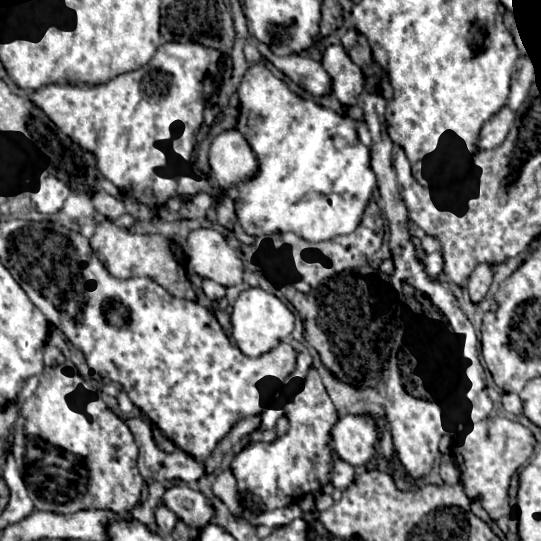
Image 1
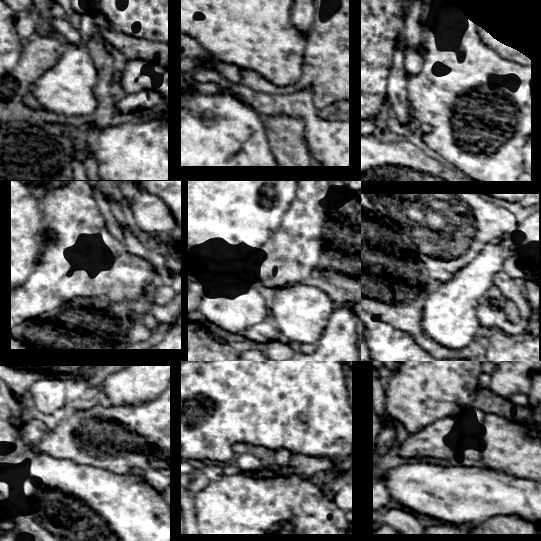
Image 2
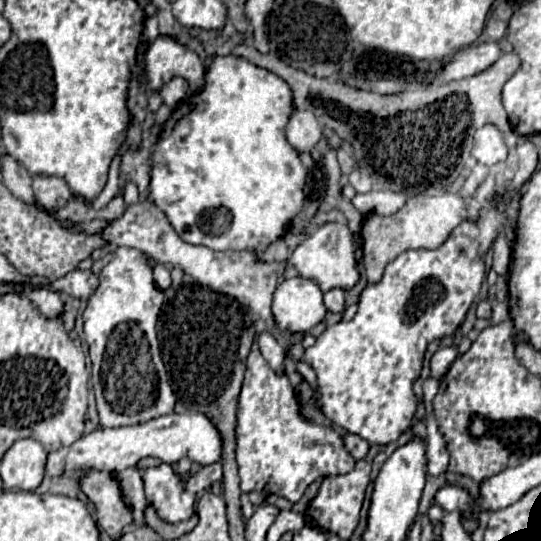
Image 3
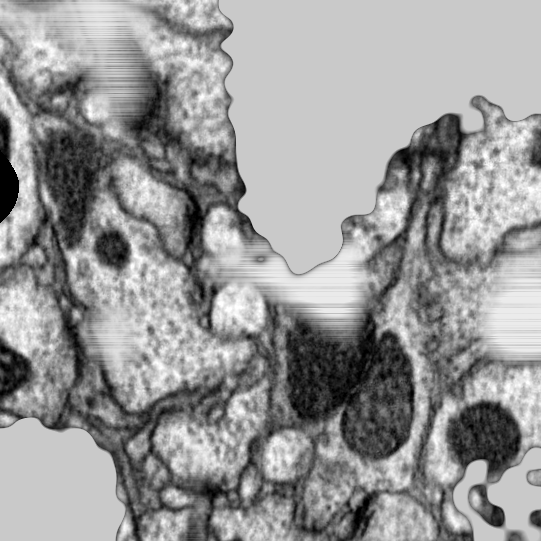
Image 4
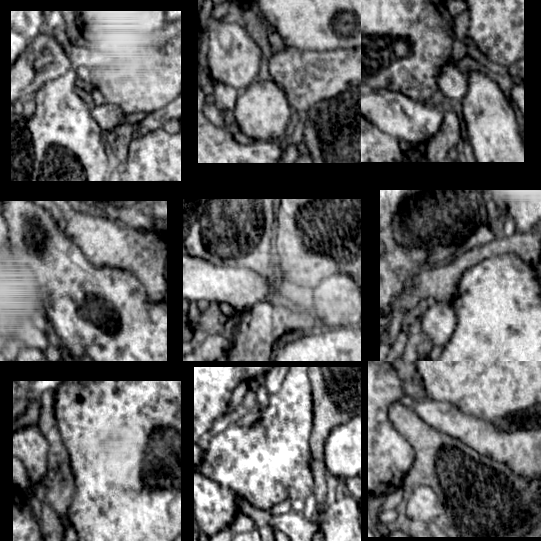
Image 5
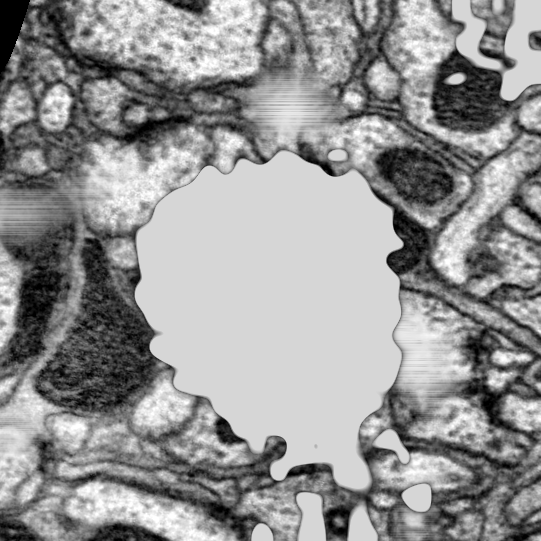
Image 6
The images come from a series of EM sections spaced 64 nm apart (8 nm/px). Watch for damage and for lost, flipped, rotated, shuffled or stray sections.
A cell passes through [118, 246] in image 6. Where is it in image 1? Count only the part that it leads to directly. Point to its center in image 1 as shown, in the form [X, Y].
[233, 161]

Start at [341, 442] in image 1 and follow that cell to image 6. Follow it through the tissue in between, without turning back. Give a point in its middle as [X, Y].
[497, 180]

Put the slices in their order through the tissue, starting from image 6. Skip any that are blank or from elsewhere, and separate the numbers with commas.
6, 3, 5, 2, 4, 1

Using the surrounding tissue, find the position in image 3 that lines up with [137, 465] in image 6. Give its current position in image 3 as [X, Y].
[499, 218]

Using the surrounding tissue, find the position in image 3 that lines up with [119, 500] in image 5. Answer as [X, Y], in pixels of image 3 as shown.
[73, 120]

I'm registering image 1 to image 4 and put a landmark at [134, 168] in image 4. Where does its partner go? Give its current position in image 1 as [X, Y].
[104, 235]

